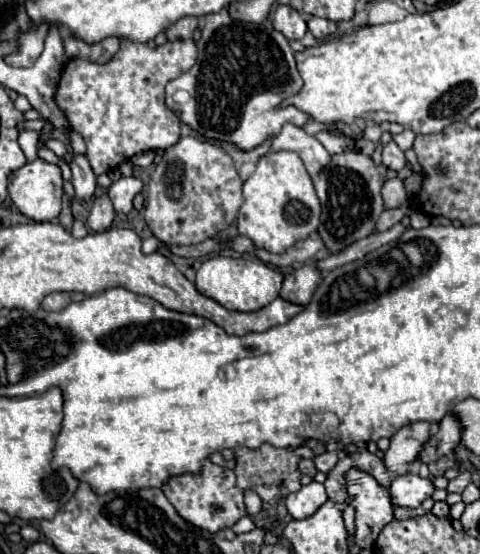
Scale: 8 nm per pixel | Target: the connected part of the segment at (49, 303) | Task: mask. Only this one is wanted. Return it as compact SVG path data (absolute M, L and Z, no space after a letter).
M50 293L44 297L42 307L46 311L62 311L64 307L68 307L68 303L72 303L76 297L72 293Z

